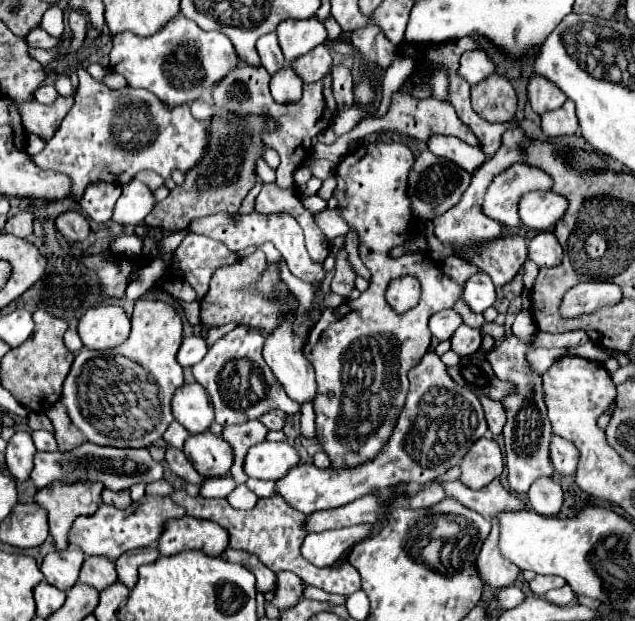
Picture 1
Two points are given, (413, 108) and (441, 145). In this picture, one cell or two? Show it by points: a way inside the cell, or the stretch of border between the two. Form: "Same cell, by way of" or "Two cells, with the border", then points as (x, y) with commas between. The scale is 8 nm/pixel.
Two cells, with the border (424, 144), (428, 141), (428, 138), (432, 137), (432, 134), (443, 134), (455, 136), (474, 146), (479, 145)

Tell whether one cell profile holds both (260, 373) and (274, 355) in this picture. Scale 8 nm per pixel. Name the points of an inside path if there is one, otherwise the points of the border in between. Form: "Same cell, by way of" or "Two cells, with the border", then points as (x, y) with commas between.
Two cells, with the border (265, 335), (263, 357), (266, 361), (266, 364), (274, 373), (276, 380), (284, 387), (286, 394), (292, 400), (295, 400), (299, 405), (301, 405)

